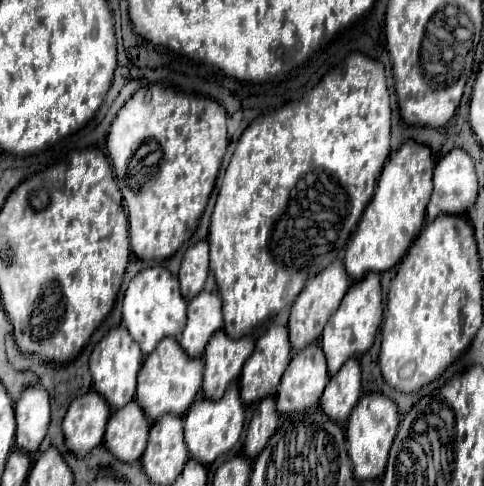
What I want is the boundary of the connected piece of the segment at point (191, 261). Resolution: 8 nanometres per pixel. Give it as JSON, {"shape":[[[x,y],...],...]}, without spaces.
{"shape":[[[198,240],[194,246],[186,250],[178,272],[180,288],[186,300],[194,298],[204,288],[206,276],[208,276],[208,242]]]}

